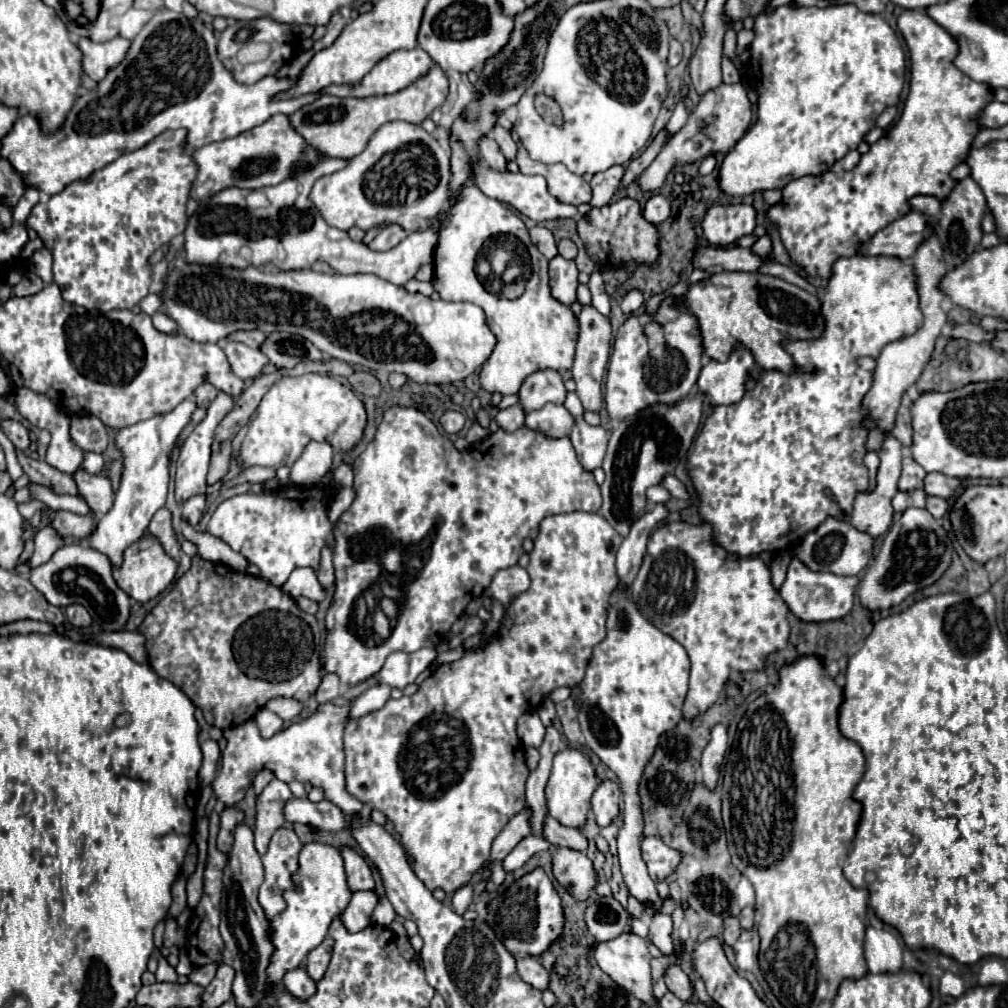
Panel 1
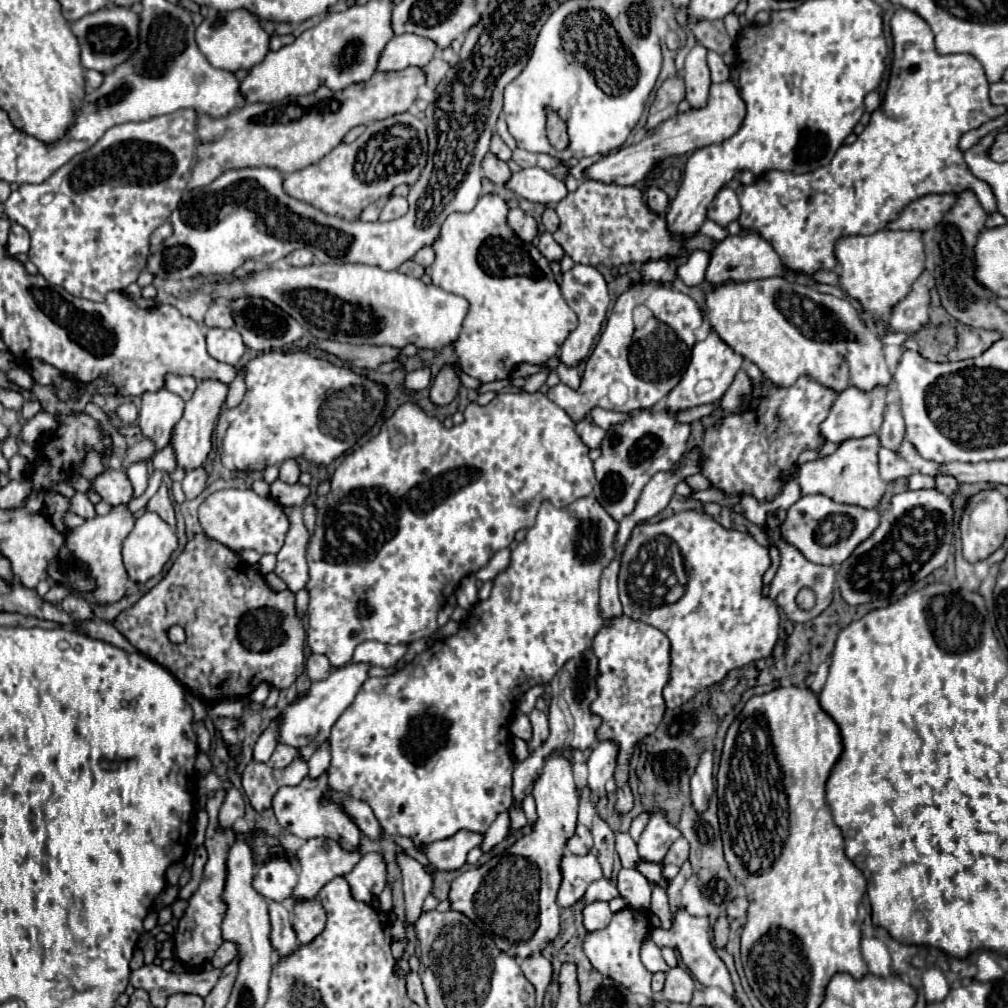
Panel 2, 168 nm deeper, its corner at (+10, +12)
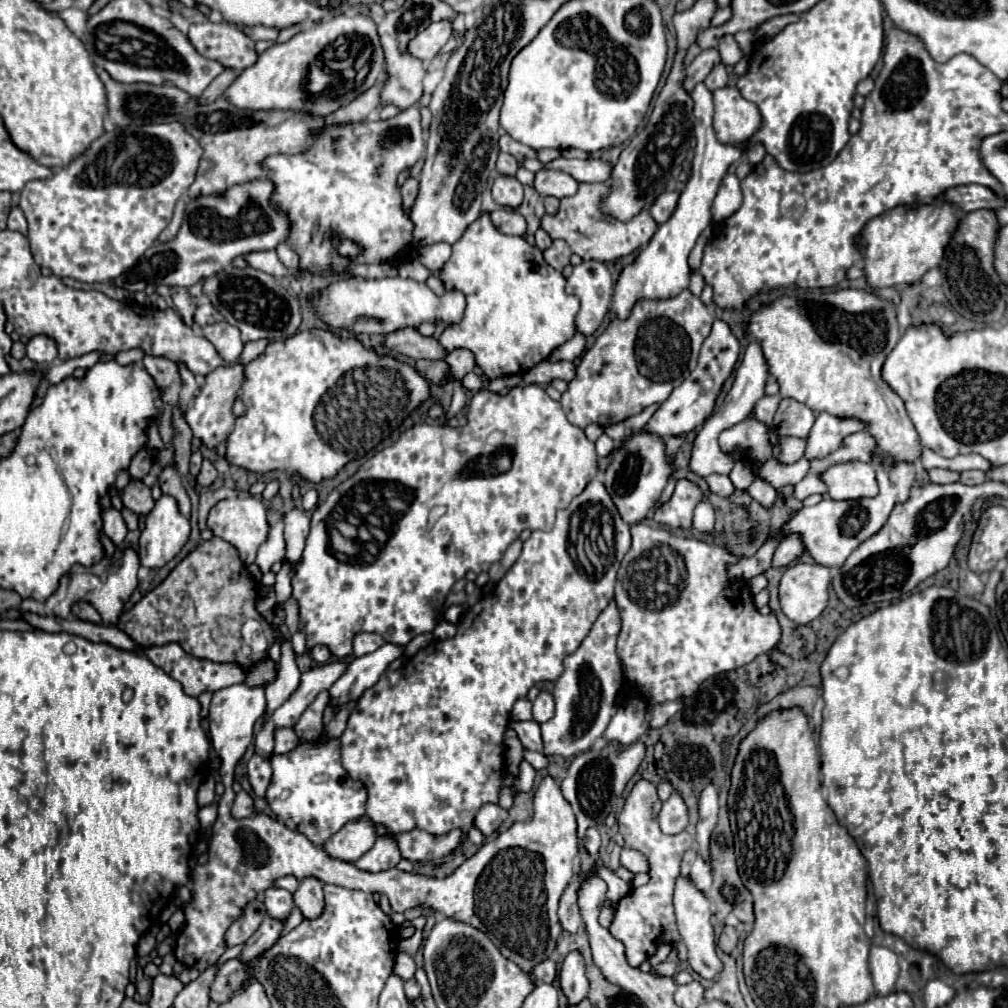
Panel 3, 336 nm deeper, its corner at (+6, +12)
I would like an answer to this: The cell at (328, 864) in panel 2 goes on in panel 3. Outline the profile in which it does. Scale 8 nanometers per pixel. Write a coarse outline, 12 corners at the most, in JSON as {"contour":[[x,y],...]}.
{"contour":[[367,815],[345,823],[323,849],[355,863],[377,837]]}

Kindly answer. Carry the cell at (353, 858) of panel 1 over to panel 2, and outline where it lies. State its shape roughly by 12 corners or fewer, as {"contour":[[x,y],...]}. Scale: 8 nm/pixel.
{"contour":[[327,775],[273,797],[277,821],[301,839],[359,849],[361,831],[333,803]]}

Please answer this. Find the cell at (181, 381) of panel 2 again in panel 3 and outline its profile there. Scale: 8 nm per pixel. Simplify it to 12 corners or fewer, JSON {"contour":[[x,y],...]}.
{"contour":[[143,357],[159,387],[179,381],[177,365],[165,357]]}

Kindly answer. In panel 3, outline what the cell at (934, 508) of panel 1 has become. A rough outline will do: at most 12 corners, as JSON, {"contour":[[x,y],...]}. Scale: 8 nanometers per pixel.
{"contour":[[963,471],[965,485],[985,483],[985,471]]}

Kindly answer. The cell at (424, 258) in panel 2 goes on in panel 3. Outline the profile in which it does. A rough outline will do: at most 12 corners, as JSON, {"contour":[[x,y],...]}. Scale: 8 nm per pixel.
{"contour":[[451,245],[421,249],[419,263],[437,273],[451,257]]}

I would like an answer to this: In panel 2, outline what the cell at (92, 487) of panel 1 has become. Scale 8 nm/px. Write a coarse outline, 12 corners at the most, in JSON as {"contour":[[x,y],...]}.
{"contour":[[105,469],[91,487],[109,505],[131,499],[125,469]]}

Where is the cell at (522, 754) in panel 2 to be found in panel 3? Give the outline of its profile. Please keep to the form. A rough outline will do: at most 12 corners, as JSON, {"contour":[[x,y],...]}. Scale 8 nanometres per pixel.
{"contour":[[523,750],[523,758],[536,770],[544,769],[549,758],[540,752]]}

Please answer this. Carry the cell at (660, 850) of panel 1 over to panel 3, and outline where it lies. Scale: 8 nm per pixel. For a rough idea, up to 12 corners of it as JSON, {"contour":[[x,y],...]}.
{"contour":[[673,793],[659,813],[667,835],[687,827],[687,805]]}

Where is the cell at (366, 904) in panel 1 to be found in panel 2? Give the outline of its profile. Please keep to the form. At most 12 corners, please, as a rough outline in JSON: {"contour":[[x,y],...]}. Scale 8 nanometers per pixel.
{"contour":[[367,853],[347,873],[351,897],[369,903],[385,889],[385,861]]}

